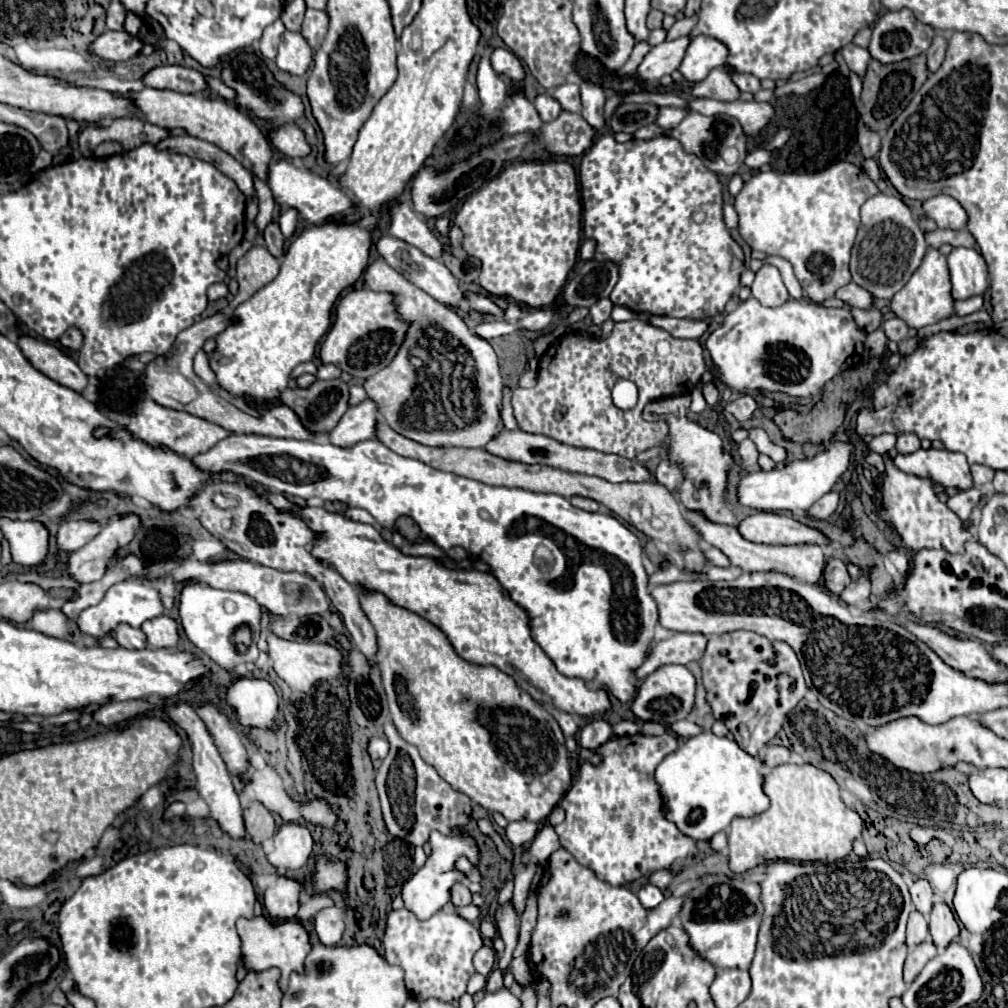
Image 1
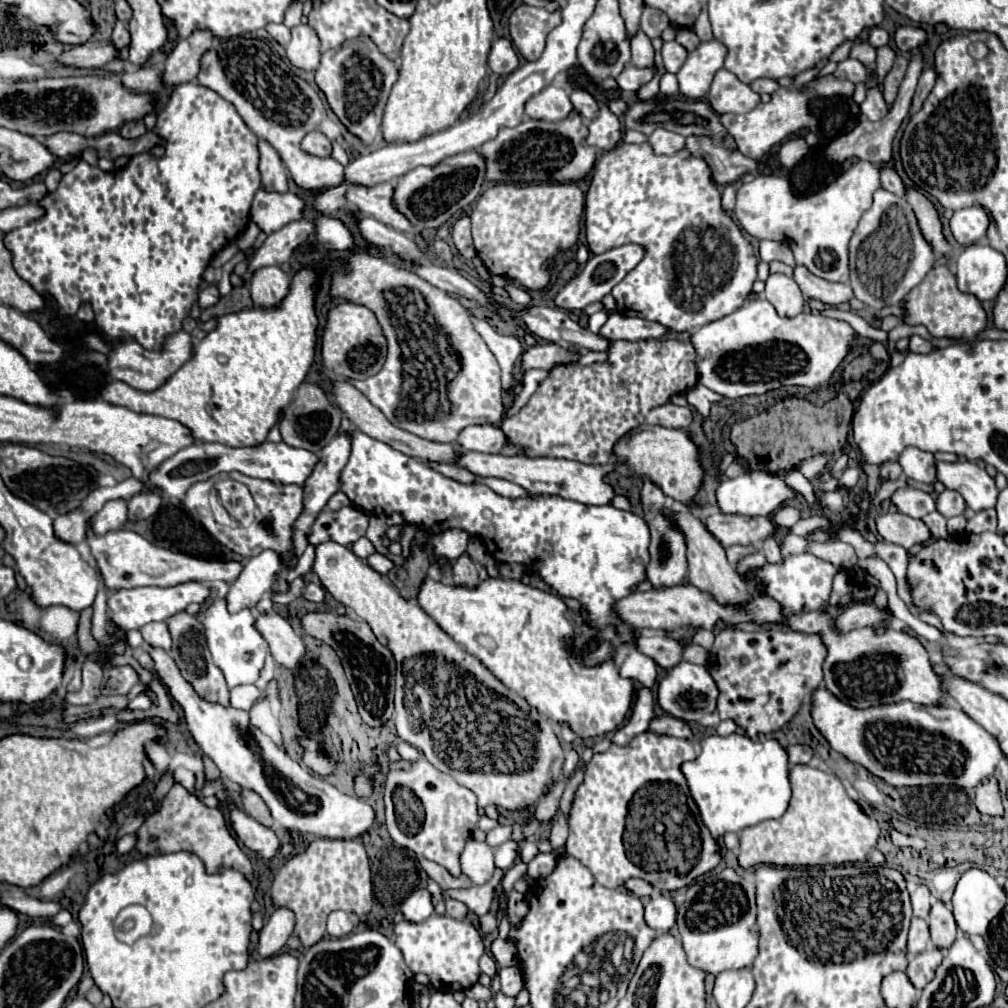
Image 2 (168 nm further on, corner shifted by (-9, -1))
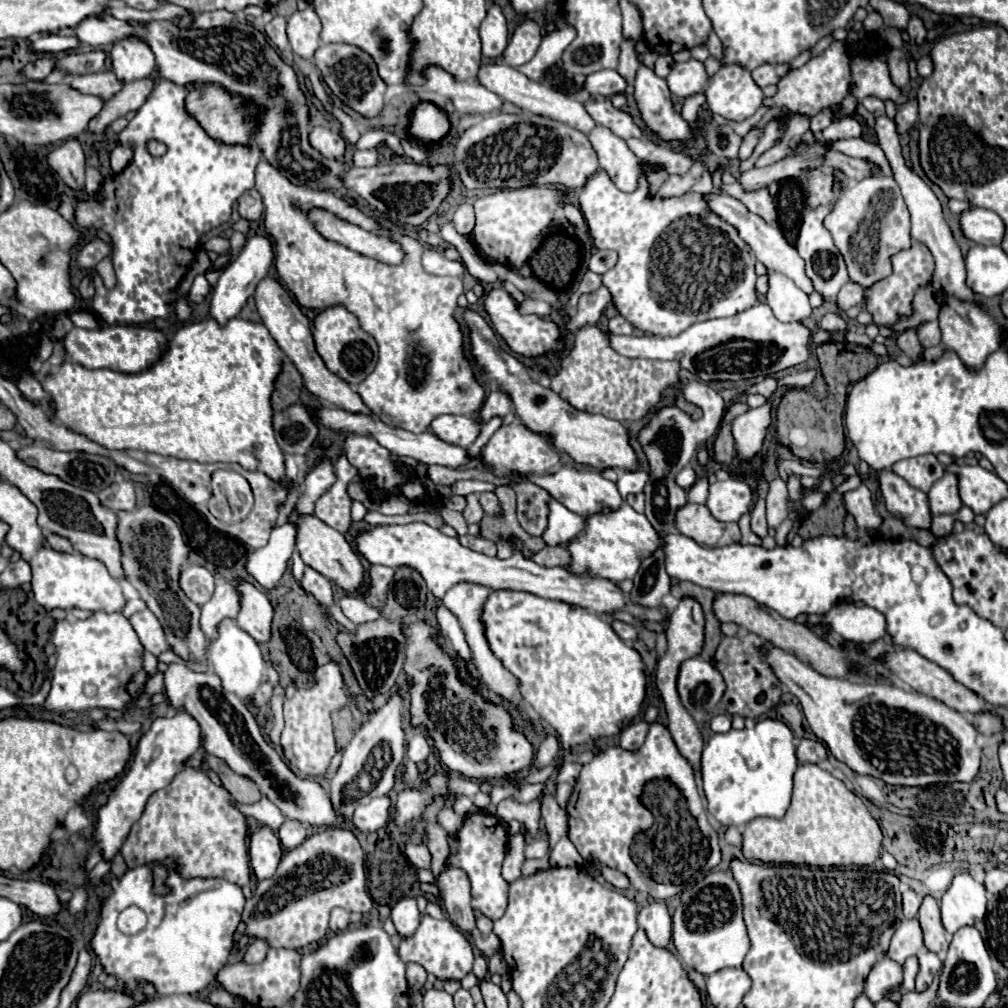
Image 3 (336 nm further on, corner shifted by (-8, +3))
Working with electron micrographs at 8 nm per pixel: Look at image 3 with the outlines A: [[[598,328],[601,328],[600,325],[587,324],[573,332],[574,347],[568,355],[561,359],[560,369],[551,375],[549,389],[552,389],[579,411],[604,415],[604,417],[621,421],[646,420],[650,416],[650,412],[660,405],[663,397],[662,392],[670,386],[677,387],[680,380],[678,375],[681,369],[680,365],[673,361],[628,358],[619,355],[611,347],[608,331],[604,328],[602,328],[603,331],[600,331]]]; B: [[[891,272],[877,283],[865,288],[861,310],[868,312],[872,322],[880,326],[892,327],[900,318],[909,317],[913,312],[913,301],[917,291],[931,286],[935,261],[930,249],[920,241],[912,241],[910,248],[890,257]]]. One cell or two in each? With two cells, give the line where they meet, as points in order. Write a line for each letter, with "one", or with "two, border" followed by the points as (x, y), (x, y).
A: one
B: one

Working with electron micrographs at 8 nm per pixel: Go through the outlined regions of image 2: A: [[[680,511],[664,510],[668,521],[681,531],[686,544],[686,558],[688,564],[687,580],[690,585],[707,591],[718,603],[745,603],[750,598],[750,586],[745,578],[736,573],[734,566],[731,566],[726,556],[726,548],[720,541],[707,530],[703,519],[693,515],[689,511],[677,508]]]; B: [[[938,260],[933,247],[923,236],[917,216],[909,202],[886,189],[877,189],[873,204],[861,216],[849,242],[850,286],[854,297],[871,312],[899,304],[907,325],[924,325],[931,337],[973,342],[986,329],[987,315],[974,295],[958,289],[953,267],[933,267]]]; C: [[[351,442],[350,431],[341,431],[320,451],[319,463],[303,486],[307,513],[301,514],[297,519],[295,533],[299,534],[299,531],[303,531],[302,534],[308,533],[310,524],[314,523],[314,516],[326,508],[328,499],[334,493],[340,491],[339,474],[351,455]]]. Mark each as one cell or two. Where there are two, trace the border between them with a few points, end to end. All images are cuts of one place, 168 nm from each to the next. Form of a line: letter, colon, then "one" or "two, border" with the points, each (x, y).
A: one
B: two, border (932, 266), (925, 276), (897, 303)
C: one

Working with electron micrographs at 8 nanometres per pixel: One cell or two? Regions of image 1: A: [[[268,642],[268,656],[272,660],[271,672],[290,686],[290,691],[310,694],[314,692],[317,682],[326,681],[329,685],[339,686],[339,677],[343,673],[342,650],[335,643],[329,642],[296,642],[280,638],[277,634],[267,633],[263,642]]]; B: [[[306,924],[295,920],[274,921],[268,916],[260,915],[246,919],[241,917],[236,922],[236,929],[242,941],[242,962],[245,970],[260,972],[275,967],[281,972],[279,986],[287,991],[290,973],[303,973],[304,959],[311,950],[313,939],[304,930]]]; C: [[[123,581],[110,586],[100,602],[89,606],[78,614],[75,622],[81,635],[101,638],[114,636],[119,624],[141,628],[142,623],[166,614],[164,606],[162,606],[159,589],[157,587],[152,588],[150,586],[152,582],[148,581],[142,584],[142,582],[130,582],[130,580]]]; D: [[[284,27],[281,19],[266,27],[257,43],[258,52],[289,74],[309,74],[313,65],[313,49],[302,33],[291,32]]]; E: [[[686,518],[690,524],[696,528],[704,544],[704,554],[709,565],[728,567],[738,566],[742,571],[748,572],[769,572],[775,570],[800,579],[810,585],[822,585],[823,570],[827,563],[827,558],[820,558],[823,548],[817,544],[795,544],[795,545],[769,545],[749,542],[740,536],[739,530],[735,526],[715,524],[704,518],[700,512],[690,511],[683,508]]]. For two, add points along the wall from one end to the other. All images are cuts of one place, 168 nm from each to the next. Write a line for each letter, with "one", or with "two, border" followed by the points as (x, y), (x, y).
A: one
B: one
C: one
D: two, border (285, 29), (281, 33), (281, 38), (276, 48), (275, 60)
E: two, border (704, 545), (709, 544), (717, 547), (731, 564)

